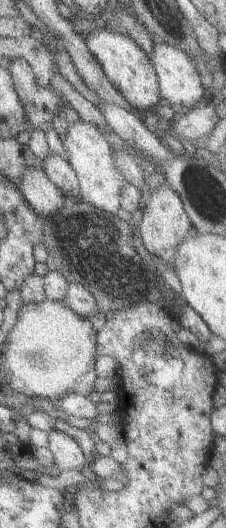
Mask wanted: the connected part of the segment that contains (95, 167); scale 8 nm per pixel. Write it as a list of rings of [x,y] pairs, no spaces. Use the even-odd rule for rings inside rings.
[[[78,119],[71,122],[65,128],[65,132],[57,137],[67,156],[67,164],[77,178],[77,194],[79,194],[80,201],[97,210],[115,215],[120,209],[121,188],[125,186],[126,182],[125,178],[121,176],[121,172],[115,170],[115,162],[111,156],[112,149],[101,132],[94,125]]]

